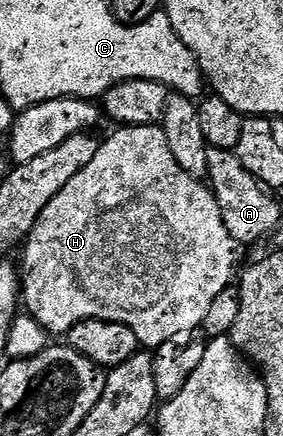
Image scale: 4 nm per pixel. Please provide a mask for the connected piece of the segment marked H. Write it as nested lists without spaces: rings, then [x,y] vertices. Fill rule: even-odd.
[[[125,126],[123,129],[118,130],[113,139],[104,139],[100,145],[100,152],[96,154],[96,159],[90,161],[90,164],[86,165],[82,172],[78,173],[78,177],[74,177],[74,181],[70,181],[70,185],[66,185],[66,189],[62,189],[62,193],[58,193],[58,197],[54,197],[54,201],[50,201],[50,205],[46,205],[46,209],[40,214],[39,224],[32,230],[32,234],[28,236],[26,243],[27,246],[23,248],[24,251],[24,271],[22,267],[22,295],[26,300],[26,307],[28,303],[27,314],[44,327],[44,330],[48,333],[60,335],[60,337],[67,336],[70,329],[74,329],[74,325],[78,325],[82,321],[90,321],[91,319],[97,319],[98,321],[110,321],[111,323],[117,323],[118,325],[126,325],[130,329],[134,329],[134,333],[138,337],[141,348],[144,349],[159,349],[165,345],[171,344],[171,339],[176,339],[179,335],[184,335],[187,331],[203,328],[204,318],[206,313],[210,313],[210,309],[214,305],[214,301],[223,291],[229,290],[230,284],[228,283],[232,279],[232,270],[236,267],[236,250],[238,250],[238,244],[233,239],[230,229],[226,229],[226,221],[222,221],[222,209],[218,209],[218,201],[215,195],[212,194],[211,186],[207,182],[195,179],[183,171],[182,167],[178,165],[178,161],[174,159],[174,154],[171,153],[170,145],[167,144],[166,133],[163,126]]]

